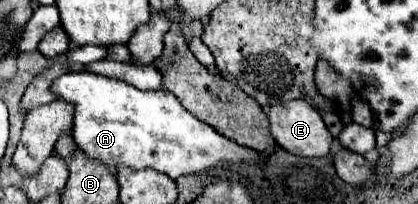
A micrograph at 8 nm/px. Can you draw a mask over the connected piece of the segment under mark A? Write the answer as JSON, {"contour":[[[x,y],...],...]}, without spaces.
{"contour":[[[67,72],[55,78],[51,84],[53,94],[63,100],[73,104],[75,114],[73,114],[73,140],[75,144],[87,154],[91,160],[99,160],[105,164],[111,174],[117,174],[119,164],[127,168],[153,168],[161,174],[167,174],[171,180],[177,180],[181,176],[189,176],[201,170],[207,170],[219,162],[241,162],[241,160],[257,160],[261,154],[247,148],[239,146],[237,142],[221,136],[215,132],[209,124],[201,122],[195,118],[191,112],[183,108],[183,104],[171,94],[169,90],[139,90],[123,80],[107,78],[101,74],[91,74],[91,72]]]}

